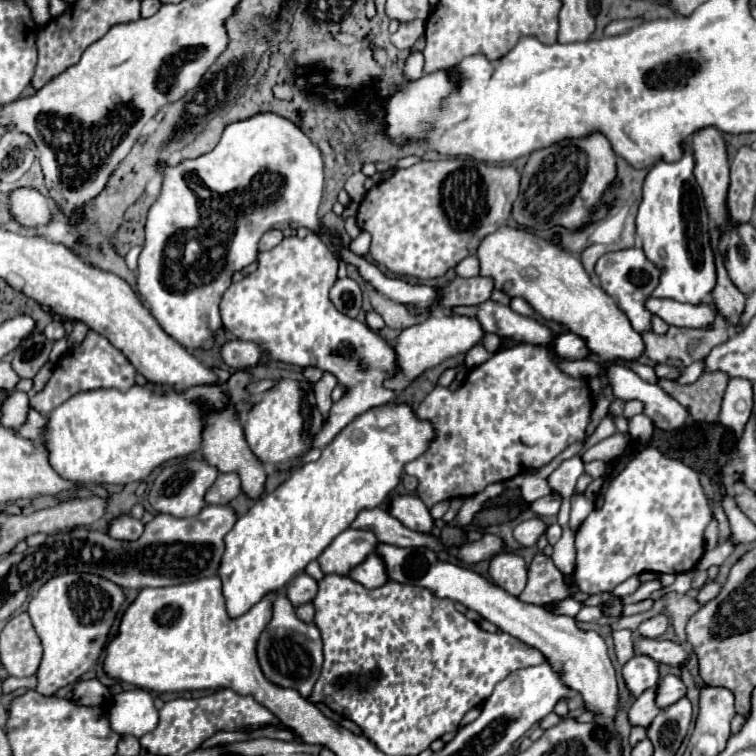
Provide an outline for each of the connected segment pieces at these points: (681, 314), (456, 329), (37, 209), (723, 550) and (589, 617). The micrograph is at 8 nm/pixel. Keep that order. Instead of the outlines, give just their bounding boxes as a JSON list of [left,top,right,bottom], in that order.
[[646,298,716,328],[386,316,484,390],[8,188,52,230],[696,534,734,570],[575,606,602,622]]

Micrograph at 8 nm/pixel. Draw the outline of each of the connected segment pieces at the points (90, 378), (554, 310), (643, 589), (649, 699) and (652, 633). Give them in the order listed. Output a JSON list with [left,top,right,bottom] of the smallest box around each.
[[30,332,136,416],[476,226,644,360],[620,579,662,604],[628,684,660,728],[638,612,670,638]]

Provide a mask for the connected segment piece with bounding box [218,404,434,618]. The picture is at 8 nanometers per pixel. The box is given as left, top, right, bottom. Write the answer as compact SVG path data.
M386 404L372 408L350 422L324 450L316 462L304 464L280 484L272 494L262 496L244 516L240 516L234 528L226 534L224 556L218 566L218 578L222 580L222 592L226 600L226 612L230 618L246 614L266 594L282 592L290 580L304 572L304 568L320 556L320 552L350 526L350 522L364 508L380 506L386 496L398 486L404 472L404 464L418 458L434 438L430 422L422 422L406 404Z

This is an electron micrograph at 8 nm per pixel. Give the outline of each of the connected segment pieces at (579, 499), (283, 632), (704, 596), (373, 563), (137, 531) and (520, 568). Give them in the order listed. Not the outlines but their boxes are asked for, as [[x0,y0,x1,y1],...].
[[569,496,592,532],[256,594,324,698],[698,580,720,604],[348,554,388,588],[108,514,144,540],[490,554,526,596]]

